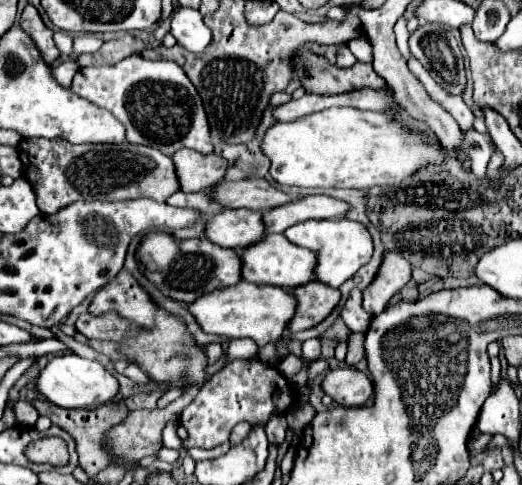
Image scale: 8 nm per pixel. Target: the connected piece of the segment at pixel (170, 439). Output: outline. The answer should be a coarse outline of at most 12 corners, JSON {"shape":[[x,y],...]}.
{"shape":[[177,422],[163,430],[163,446],[181,450],[183,440],[177,436]]}

